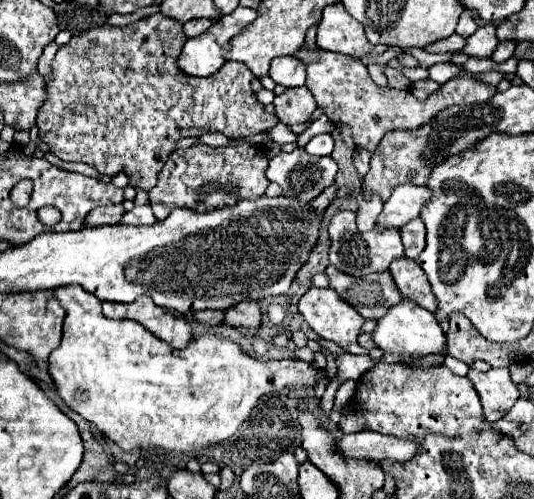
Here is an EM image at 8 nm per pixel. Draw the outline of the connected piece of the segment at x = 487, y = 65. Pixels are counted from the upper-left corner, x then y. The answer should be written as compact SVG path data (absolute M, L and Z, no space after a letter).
M469 58L469 60L463 64L463 68L465 68L467 72L475 72L475 74L479 74L479 72L489 72L489 70L500 71L503 74L515 74L516 72L509 72L509 59L498 64L493 60L477 60L477 58Z

